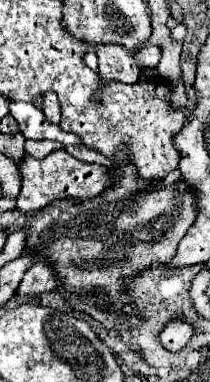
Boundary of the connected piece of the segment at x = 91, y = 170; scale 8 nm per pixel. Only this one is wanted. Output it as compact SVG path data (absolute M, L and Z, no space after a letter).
M54 151L46 159L34 159L30 155L24 155L24 159L18 163L18 169L22 173L22 191L18 195L16 209L22 213L40 211L42 207L50 205L56 199L72 199L82 203L94 199L112 185L112 175L108 167L98 163L78 161L64 151Z

